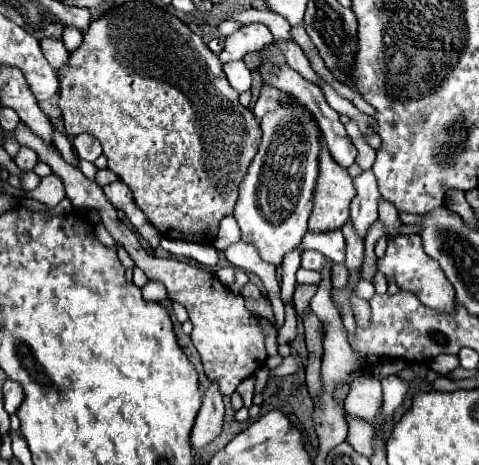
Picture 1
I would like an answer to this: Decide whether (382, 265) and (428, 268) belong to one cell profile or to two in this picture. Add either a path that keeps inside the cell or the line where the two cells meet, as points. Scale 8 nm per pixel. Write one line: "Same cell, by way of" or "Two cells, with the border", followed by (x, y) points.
Same cell, by way of (406, 263)

